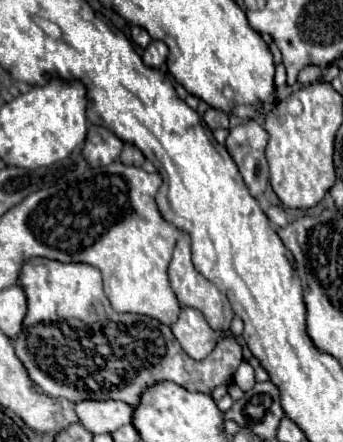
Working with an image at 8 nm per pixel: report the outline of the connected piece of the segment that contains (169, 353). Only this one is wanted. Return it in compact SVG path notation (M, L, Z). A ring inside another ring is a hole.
M30 258L22 264L20 272L20 288L26 292L28 298L28 312L22 322L22 334L26 336L24 342L16 342L16 354L26 366L32 382L42 388L44 394L54 398L66 398L70 402L78 400L122 400L130 406L140 402L140 394L146 386L158 380L172 380L184 386L190 392L204 392L210 394L216 386L228 386L234 380L234 372L244 360L242 346L234 336L224 336L218 340L214 352L204 360L192 360L178 340L174 338L170 326L154 320L148 316L122 316L122 324L114 318L114 310L104 294L102 276L98 268L90 264L62 264L58 260L46 258Z

